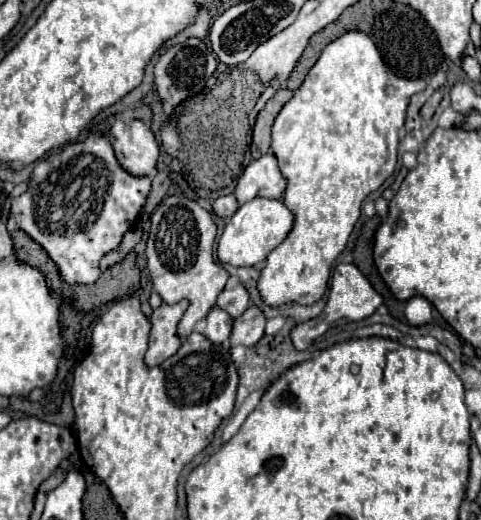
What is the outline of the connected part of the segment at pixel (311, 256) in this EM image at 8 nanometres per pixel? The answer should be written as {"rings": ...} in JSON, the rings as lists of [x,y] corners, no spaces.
{"rings":[[[347,31],[323,49],[303,85],[285,103],[273,123],[271,151],[277,155],[281,173],[289,181],[283,203],[293,211],[295,225],[285,241],[269,253],[267,265],[261,271],[257,289],[267,305],[279,307],[291,301],[311,305],[323,297],[331,265],[347,247],[349,235],[361,215],[363,199],[395,173],[399,131],[407,119],[409,99],[423,89],[425,81],[395,75],[383,61],[371,37],[363,31]]]}

